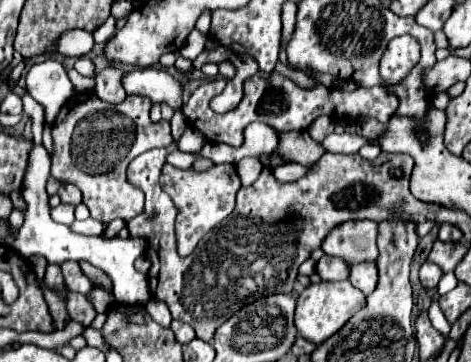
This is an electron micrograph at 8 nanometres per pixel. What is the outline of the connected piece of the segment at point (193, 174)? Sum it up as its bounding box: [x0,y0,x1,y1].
[161,163,241,257]

